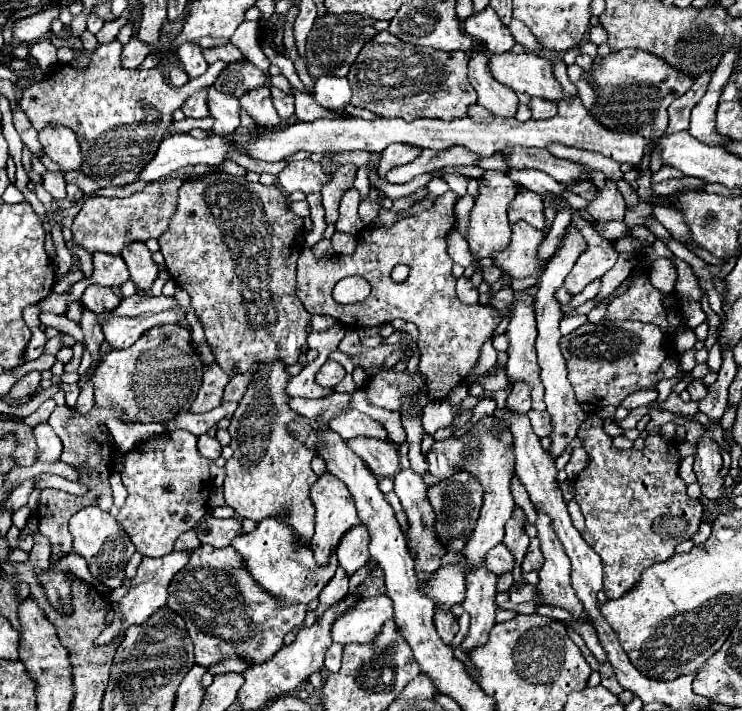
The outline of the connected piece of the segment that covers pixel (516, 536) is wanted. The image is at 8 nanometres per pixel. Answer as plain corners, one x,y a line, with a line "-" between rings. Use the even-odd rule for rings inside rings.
520,507
514,509
512,517
508,519
506,523
506,535
504,535
504,545
514,553
516,557
516,567
514,567
514,581
516,583
524,583
522,581
522,571
520,571
520,561
528,549
528,543
530,543
530,537
528,533
524,531
524,521
526,521
526,515

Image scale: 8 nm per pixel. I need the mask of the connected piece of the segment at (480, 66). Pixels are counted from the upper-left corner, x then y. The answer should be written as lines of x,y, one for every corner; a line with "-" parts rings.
472,39
474,47
470,53
468,63
468,79
472,87
478,93
478,103
500,117
514,117
518,107
518,97
510,87
504,87
502,83
496,83
492,79
492,73
488,71
488,53
480,51
484,47
480,41

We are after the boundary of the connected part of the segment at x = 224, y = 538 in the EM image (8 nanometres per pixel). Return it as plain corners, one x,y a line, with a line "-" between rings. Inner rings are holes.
206,517
198,523
196,527
200,543
208,543
216,549
228,547
232,539
244,535
242,521
240,519
216,519
216,517

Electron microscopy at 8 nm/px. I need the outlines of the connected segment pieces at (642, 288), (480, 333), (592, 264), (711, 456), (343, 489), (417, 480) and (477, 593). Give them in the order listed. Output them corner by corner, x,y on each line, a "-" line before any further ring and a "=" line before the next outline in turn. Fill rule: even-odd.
642,275
630,283
630,287
624,295
610,301
606,319
610,319
610,321
632,319
632,321
654,323
654,325
664,327
664,331
668,335
672,335
674,327
670,327
666,321
666,313
662,309
662,297
664,297
664,293
660,293
650,283
648,275
=
446,191
444,195
440,195
436,199
436,203
420,213
420,215
412,215
412,217
404,217
400,219
392,229
365,228
358,235
358,247
352,255
332,255
330,259
316,259
312,255
312,251
308,247
302,249
300,257
298,257
298,269
296,269
296,295
298,299
304,303
306,311
310,315
320,313
320,315
330,315
334,317
338,323
346,325
346,327
378,327
382,323
390,323
394,319
404,319
404,321
412,321
418,331
418,351
420,351
420,373
422,373
422,381
416,377
410,377
408,371
396,372
394,370
381,370
376,379
366,383
366,393
368,399
376,405
376,407
384,407
390,411
398,411
400,409
400,399
406,393
414,393
416,389
426,389
430,399
444,399
448,395
448,391
462,383
468,373
476,367
478,359
480,359
480,351
482,345
494,337
494,329
498,327
498,323
502,321
502,317
498,315
498,311
492,305
464,305
458,301
456,297
456,279
452,275
452,265
454,261
450,259
448,251
446,251
446,239
448,233
454,229
456,219
454,219
454,203
458,201
458,195
454,191
-
404,263
410,267
410,273
406,277
404,283
394,283
390,273
394,269
394,265
-
350,275
362,275
370,285
370,297
366,297
364,301
358,301
354,305
340,305
332,299
332,289
334,285
=
574,215
572,223
576,223
576,227
580,227
580,235
584,235
584,239
588,243
588,251
584,251
584,255
580,255
580,259
568,273
568,279
564,281
566,291
570,295
576,295
590,281
600,279
608,269
614,267
614,263
618,259
618,251
612,247
612,243
608,239
604,239
594,229
594,225
590,221
582,219
580,215
=
704,435
704,439
698,443
698,451
696,451
696,455
694,455
694,473
696,473
698,483
700,483
700,487
702,487
702,495
708,497
710,501
720,499
720,497
724,495
724,491
726,491
726,487
724,487
724,477
720,475
720,471
722,471
722,457
720,457
718,449
720,449
720,447
718,447
708,435
=
326,471
324,475
318,477
318,481
310,487
310,495
312,495
312,503
316,509
316,531
314,537
310,541
310,547
314,551
314,559
320,565
328,563
328,555
332,553
332,549
338,545
340,537
354,525
360,525
360,517
354,505
354,499
348,491
348,487
344,483
340,483
340,479
336,479
330,471
=
404,469
404,471
398,471
394,475
394,493
398,495
398,499
404,507
404,513
408,515
410,551
412,551
414,561
416,561
416,575
420,581
424,581
430,573
434,573
440,567
440,557
446,553
442,543
436,539
434,527
432,527
434,525
434,511
426,499
426,485
422,483
422,477
418,473
414,473
412,469
=
484,563
476,567
476,571
468,571
466,583
466,599
462,607
470,613
470,631
462,643
464,651
472,647
484,645
488,641
488,633
494,625
494,603
496,595
496,575
488,575
488,567

